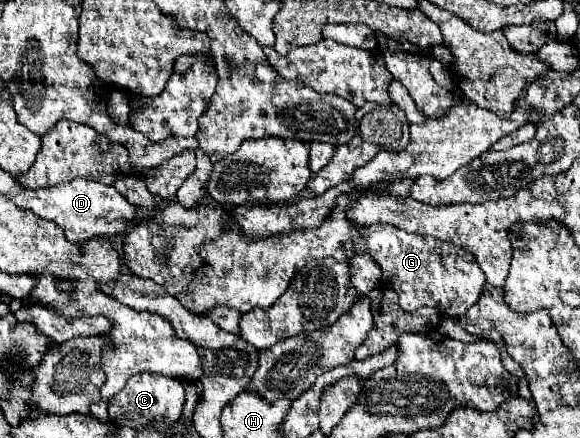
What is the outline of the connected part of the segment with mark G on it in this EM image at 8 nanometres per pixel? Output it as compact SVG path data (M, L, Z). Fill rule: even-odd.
M390 224L362 228L362 238L356 240L356 252L368 252L380 264L380 284L384 288L392 288L400 296L400 306L404 312L432 306L444 316L448 314L460 318L472 304L476 304L486 284L486 276L478 264L456 246L432 236L404 232Z

